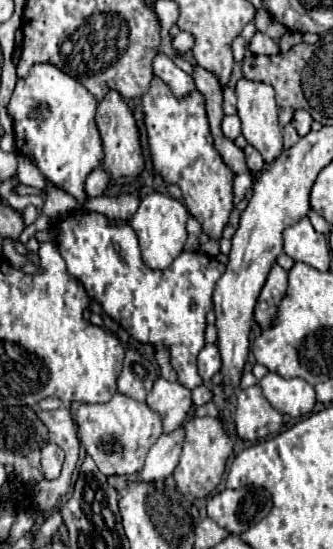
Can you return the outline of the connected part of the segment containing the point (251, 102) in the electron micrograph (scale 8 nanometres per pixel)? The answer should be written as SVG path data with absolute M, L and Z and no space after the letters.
M243 77L235 85L235 93L237 93L237 115L241 119L245 139L263 155L267 163L275 161L275 157L283 151L283 141L281 141L281 129L277 125L277 103L273 87Z

